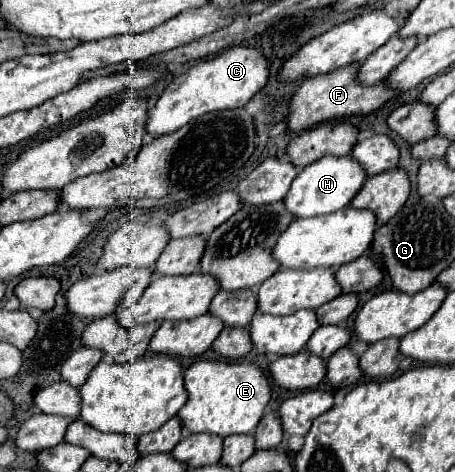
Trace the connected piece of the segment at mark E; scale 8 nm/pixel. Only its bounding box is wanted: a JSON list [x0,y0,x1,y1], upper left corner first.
[179,360,271,436]

